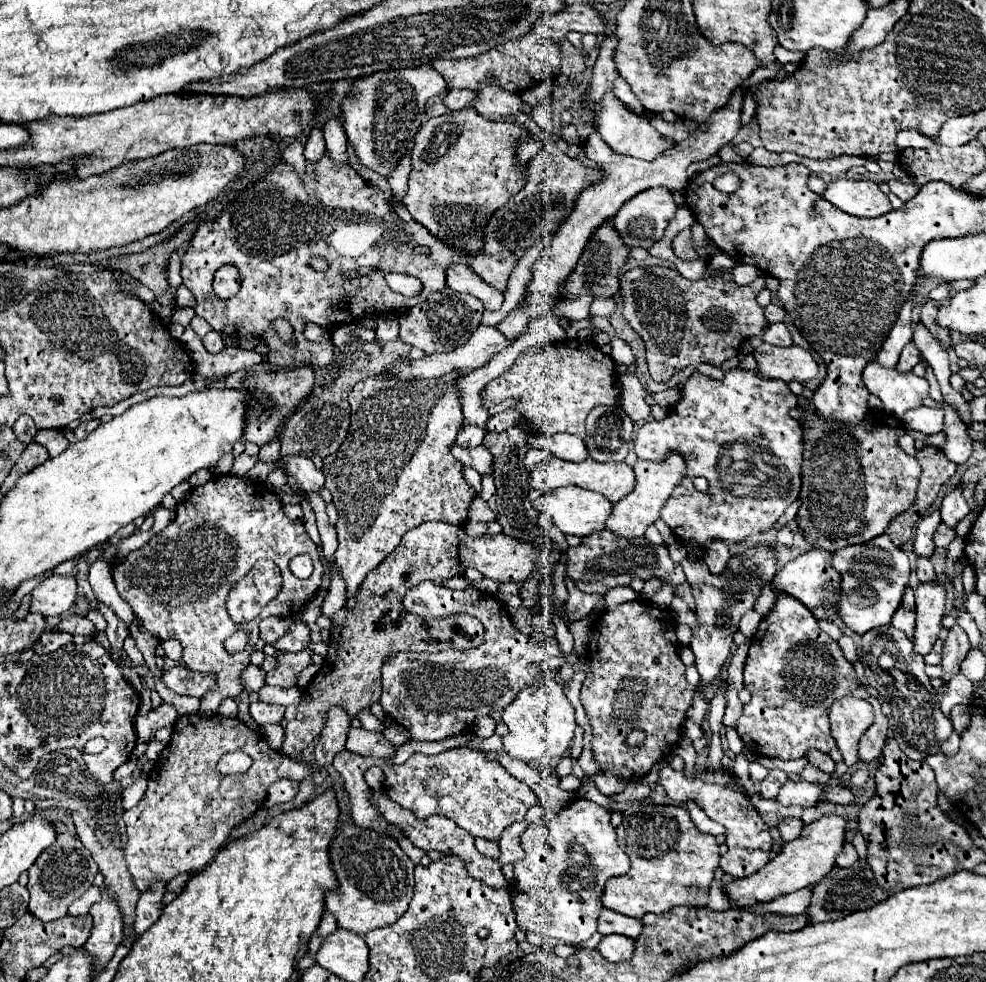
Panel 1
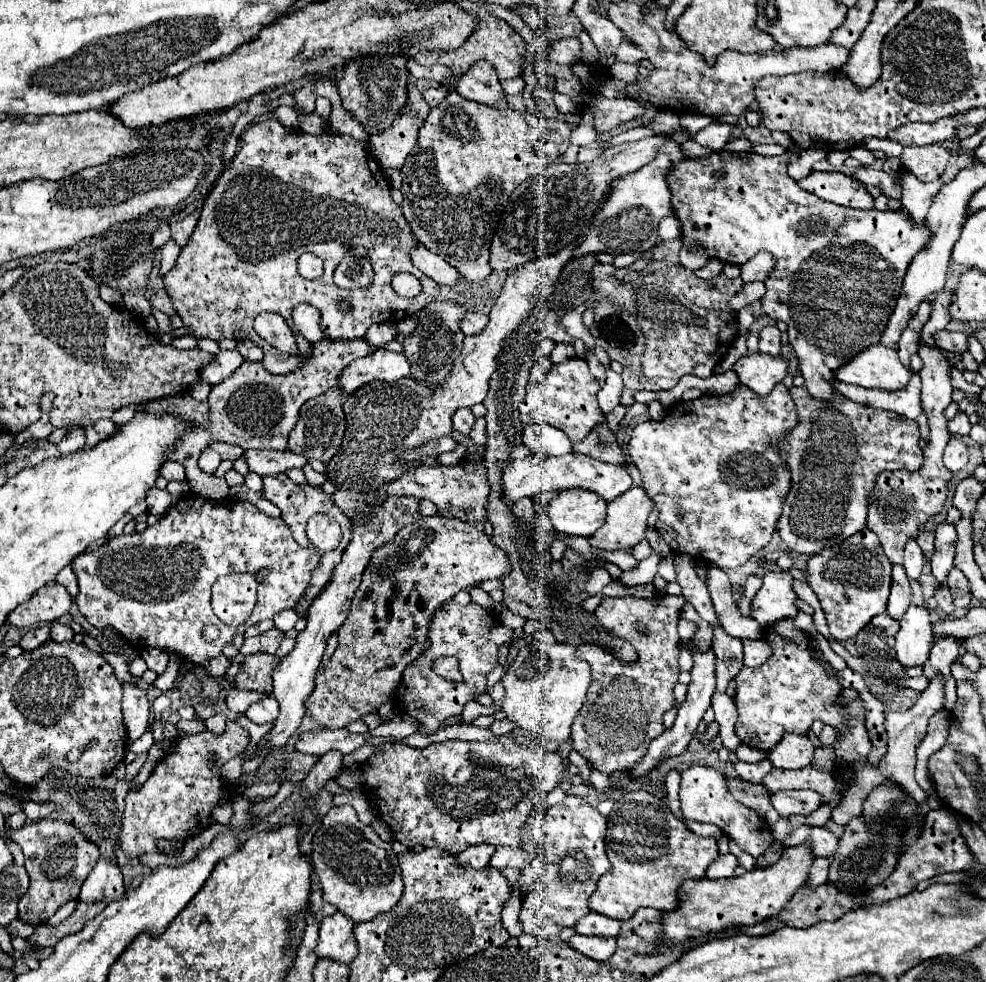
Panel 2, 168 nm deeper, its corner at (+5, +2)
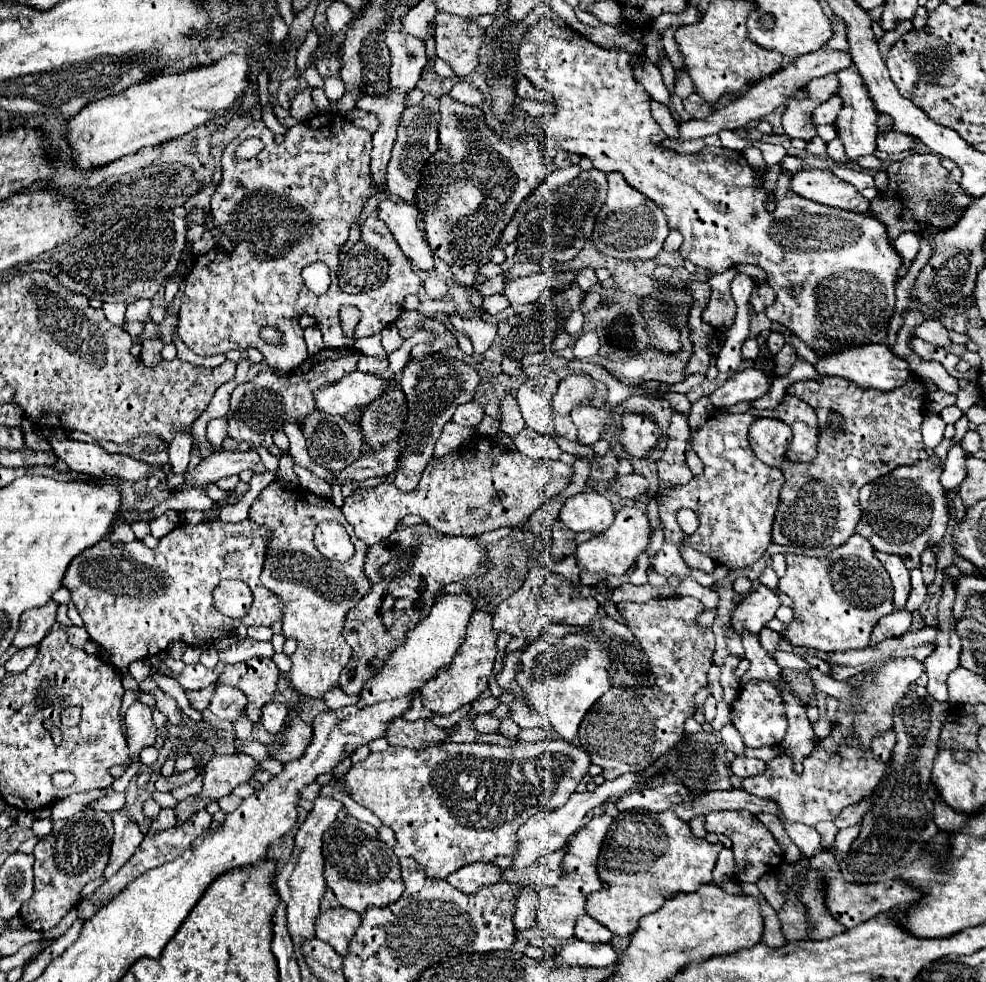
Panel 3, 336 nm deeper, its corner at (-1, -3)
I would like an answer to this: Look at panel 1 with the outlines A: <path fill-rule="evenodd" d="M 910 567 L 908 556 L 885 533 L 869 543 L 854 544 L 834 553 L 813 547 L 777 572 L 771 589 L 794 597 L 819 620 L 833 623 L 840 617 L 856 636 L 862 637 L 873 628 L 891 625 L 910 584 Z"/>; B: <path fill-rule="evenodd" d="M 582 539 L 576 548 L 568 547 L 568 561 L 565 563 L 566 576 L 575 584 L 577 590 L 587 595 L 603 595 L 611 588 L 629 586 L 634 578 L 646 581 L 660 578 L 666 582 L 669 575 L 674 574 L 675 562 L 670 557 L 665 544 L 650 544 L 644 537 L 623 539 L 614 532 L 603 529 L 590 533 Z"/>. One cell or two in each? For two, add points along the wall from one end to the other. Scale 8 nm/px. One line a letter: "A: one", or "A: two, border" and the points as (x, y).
A: two, border (833, 553), (830, 562), (841, 575), (841, 598), (837, 604), (837, 614), (839, 616)
B: one

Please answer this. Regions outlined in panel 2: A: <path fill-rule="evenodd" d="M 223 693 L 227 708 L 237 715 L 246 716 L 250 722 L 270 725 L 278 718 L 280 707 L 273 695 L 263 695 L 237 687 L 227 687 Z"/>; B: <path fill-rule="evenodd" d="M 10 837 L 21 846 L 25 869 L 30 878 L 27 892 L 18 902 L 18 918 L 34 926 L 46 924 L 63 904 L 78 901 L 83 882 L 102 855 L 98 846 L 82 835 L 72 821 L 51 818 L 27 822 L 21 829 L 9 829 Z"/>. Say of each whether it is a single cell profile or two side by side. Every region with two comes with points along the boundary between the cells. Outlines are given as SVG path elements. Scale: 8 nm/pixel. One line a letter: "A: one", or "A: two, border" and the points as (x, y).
A: two, border (266, 696), (255, 701), (244, 714)
B: one

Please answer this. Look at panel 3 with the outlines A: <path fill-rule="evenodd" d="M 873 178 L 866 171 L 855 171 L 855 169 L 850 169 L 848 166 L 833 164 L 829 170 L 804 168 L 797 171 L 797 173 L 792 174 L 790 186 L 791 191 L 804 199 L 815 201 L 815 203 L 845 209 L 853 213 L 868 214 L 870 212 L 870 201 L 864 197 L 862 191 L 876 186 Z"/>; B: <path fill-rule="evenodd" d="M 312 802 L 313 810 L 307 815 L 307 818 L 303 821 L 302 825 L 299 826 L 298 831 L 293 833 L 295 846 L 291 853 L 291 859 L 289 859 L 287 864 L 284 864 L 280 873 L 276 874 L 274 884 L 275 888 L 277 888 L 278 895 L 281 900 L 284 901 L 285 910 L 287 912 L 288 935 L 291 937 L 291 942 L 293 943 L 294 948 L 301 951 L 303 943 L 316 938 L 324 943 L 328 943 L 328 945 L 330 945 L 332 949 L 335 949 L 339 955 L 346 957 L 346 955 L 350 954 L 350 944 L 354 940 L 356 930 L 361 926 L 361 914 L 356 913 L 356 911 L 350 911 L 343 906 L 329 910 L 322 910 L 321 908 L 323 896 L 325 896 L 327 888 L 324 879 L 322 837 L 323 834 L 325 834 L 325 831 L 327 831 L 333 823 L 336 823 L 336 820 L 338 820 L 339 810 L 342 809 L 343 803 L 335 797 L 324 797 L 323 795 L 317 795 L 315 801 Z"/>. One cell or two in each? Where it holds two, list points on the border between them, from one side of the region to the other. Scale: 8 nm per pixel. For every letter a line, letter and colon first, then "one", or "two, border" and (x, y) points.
A: two, border (830, 168), (845, 180), (861, 192)
B: two, border (322, 910), (315, 922), (315, 937)

